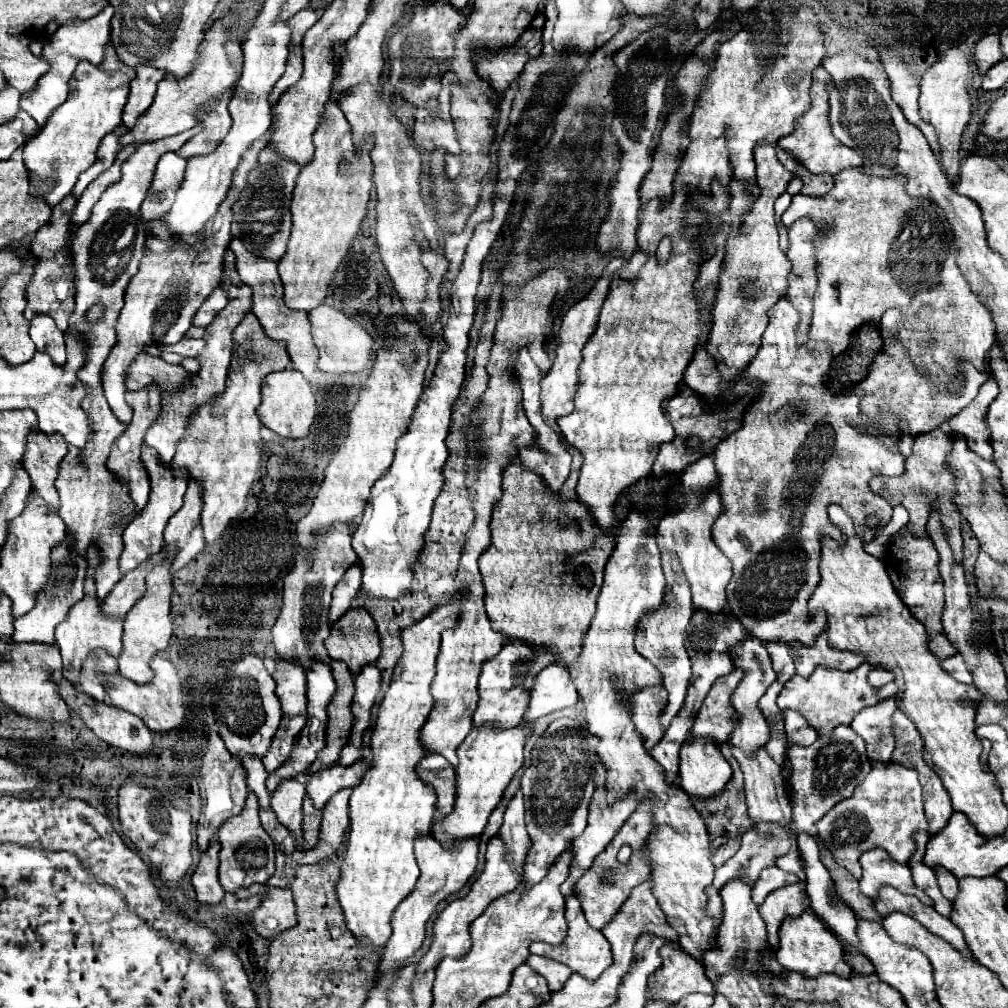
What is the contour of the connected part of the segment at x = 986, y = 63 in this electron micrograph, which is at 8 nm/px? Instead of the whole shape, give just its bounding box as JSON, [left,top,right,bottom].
[975,34,1003,74]

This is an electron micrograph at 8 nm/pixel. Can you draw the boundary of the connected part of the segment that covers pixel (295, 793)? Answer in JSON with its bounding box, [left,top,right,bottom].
[271,780,305,850]

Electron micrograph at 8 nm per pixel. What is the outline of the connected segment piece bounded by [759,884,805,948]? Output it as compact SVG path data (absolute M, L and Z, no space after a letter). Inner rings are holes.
M789 884L785 888L773 890L759 906L759 912L767 924L767 940L771 948L777 948L779 942L779 926L787 914L799 916L805 908L805 896L801 884Z

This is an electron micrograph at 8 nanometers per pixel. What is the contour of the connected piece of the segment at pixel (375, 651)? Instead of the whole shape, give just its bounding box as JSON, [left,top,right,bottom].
[325,608,381,676]

